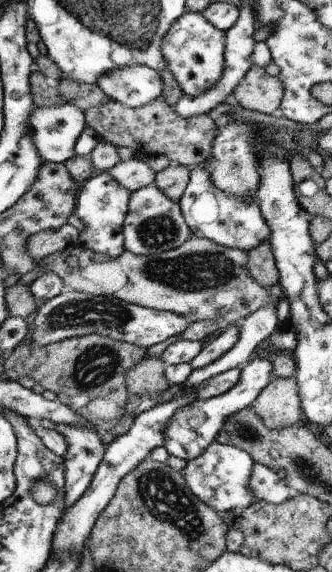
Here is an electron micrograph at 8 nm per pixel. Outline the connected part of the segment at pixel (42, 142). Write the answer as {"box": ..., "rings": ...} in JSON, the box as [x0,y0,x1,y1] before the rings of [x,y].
{"box":[28,102,85,164],"rings":[[[65,102],[51,107],[34,106],[28,123],[41,161],[52,164],[74,156],[75,140],[85,126],[84,112]]]}

